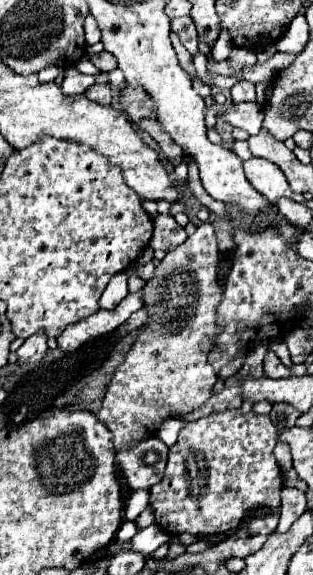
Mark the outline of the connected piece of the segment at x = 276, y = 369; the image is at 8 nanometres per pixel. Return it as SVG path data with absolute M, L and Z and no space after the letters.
M267 351L265 355L265 361L263 361L263 373L271 379L281 379L281 377L287 377L291 375L289 369L277 359L277 355L273 351Z

